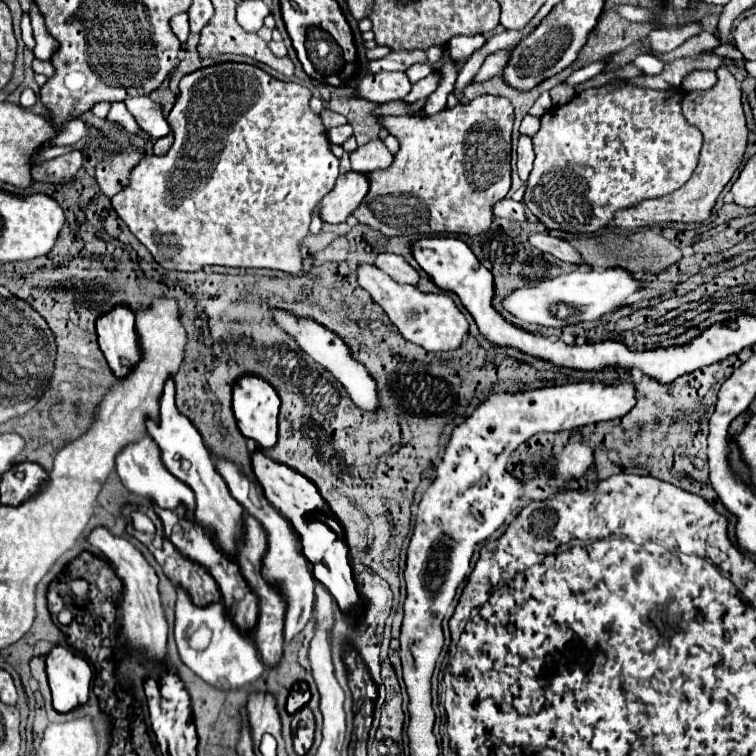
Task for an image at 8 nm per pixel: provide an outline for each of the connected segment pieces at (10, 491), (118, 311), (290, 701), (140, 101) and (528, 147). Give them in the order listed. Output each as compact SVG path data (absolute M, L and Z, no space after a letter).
M21 462L11 466L1 476L1 504L17 506L25 502L33 494L37 494L45 478L45 470L35 462Z
M115 304L113 310L97 318L99 346L115 376L127 376L139 362L141 350L135 332L135 316L129 306Z
M297 682L287 698L287 712L295 714L299 708L305 706L305 686L301 686L301 682Z
M139 96L131 98L131 100L125 100L125 104L127 104L127 110L135 116L135 120L139 124L143 124L141 128L147 130L155 140L169 134L169 124L161 114L159 104L155 104L149 98L139 98Z
M521 136L519 138L519 146L517 146L517 168L519 168L521 180L527 180L529 172L533 168L533 160L535 160L533 142L531 142L529 136Z

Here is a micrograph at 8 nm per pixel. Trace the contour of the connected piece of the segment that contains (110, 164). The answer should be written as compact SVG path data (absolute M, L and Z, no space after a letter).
M123 148L117 156L99 160L95 176L97 176L97 182L99 182L101 190L105 192L105 196L111 198L127 184L129 172L139 160L141 160L141 152L137 152L133 148Z

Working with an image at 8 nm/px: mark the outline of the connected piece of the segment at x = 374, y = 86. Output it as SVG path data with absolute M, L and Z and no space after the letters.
M405 72L367 74L357 84L359 96L371 102L403 100L411 92L411 82Z

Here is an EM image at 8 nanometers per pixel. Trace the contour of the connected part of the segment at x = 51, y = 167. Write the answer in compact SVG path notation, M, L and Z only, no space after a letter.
M73 150L69 154L49 160L47 164L33 164L31 176L33 180L39 180L39 182L61 182L77 174L81 160L83 160L83 154L79 150Z

